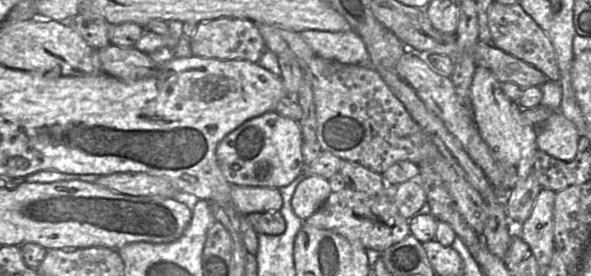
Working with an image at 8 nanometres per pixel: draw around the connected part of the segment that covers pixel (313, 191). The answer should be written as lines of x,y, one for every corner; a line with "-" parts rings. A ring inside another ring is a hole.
309,175
296,187
291,200
293,212
301,220
315,213
332,193
329,180

